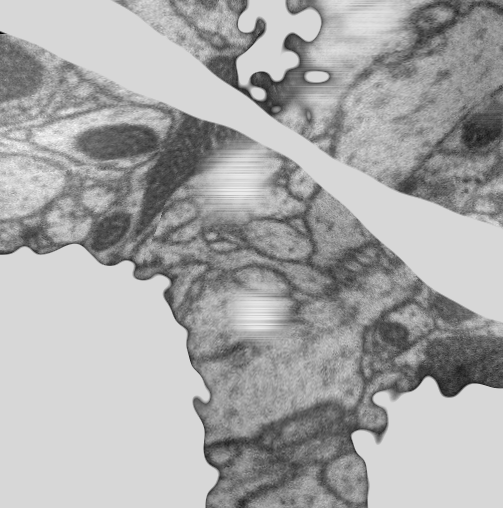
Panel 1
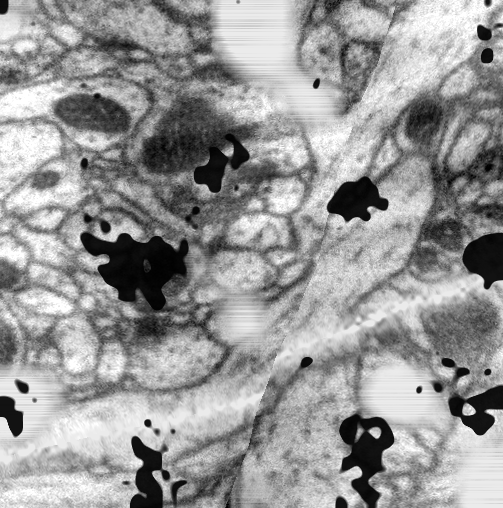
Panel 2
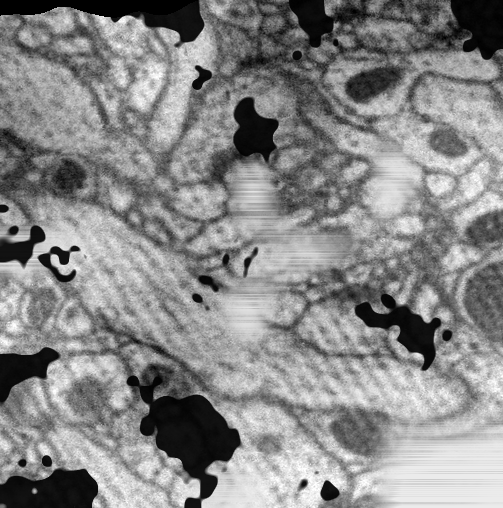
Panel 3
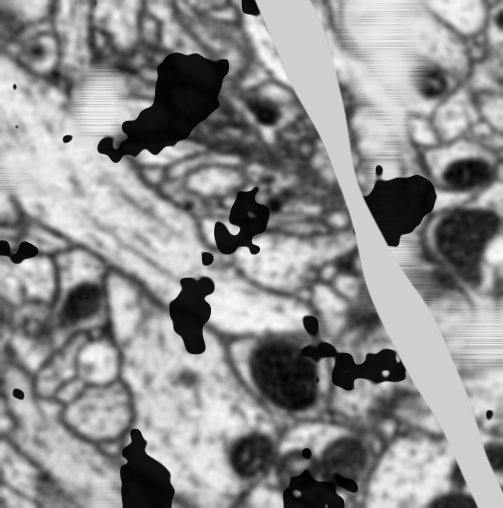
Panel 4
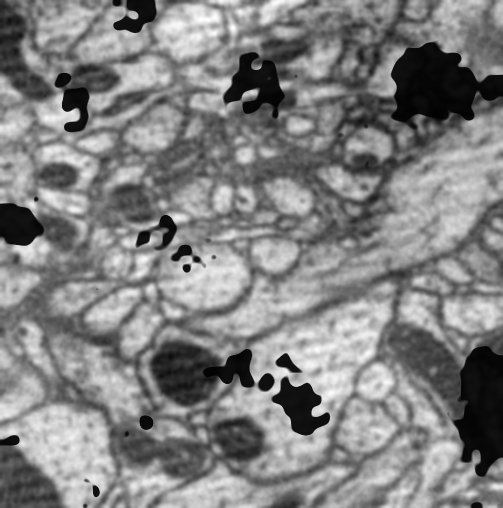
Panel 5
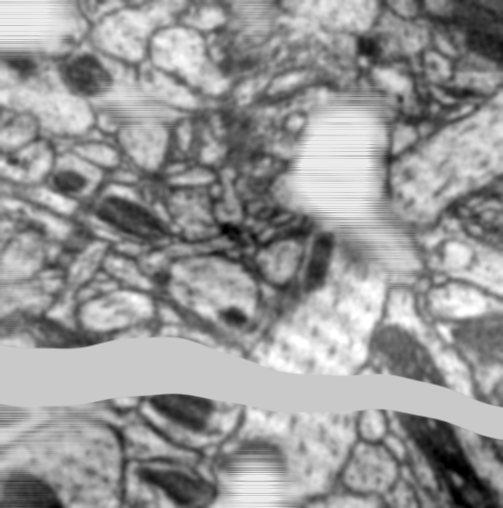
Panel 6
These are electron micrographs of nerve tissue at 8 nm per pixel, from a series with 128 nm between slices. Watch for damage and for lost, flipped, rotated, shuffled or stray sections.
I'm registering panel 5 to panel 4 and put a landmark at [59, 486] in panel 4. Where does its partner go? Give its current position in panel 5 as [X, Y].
[380, 505]

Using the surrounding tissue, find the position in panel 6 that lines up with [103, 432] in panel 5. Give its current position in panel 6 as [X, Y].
[105, 457]

